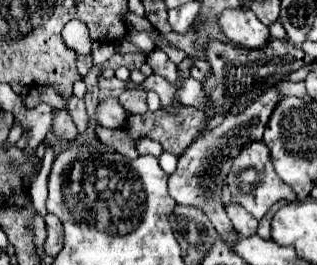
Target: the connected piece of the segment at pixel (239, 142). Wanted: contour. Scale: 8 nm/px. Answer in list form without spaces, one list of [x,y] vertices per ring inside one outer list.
[[[269,88],[245,112],[241,112],[237,116],[233,116],[233,114],[225,116],[225,120],[221,124],[217,124],[207,136],[199,136],[185,150],[185,154],[179,158],[177,170],[169,176],[169,194],[171,194],[171,198],[175,198],[177,204],[189,204],[189,206],[201,208],[207,214],[207,218],[211,220],[211,224],[215,226],[215,230],[219,232],[219,236],[225,242],[229,242],[231,246],[237,244],[237,236],[231,234],[233,224],[227,216],[227,212],[223,210],[221,188],[223,188],[227,172],[231,170],[233,156],[247,144],[247,140],[261,140],[263,138],[265,122],[269,120],[273,108],[277,106],[277,100],[279,100],[277,88]]]

